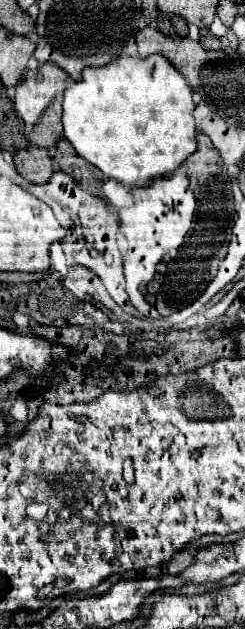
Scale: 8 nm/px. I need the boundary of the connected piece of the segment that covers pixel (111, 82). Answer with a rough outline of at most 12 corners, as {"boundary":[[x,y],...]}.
{"boundary":[[164,56],[84,68],[64,138],[144,186],[196,150],[192,88]]}

